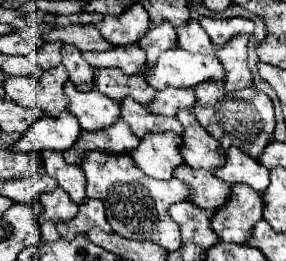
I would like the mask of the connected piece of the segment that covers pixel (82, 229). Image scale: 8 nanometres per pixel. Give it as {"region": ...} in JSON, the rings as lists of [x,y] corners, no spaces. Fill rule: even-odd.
{"region":[[[90,199],[90,201],[86,201],[84,205],[80,205],[78,215],[76,215],[72,221],[64,223],[60,237],[66,239],[66,241],[72,241],[72,239],[78,237],[78,235],[84,235],[84,237],[86,237],[86,233],[88,233],[92,227],[100,227],[100,229],[106,231],[106,233],[114,233],[112,227],[108,225],[108,221],[106,221],[104,205],[102,205],[102,201],[98,201],[98,199]]]}

